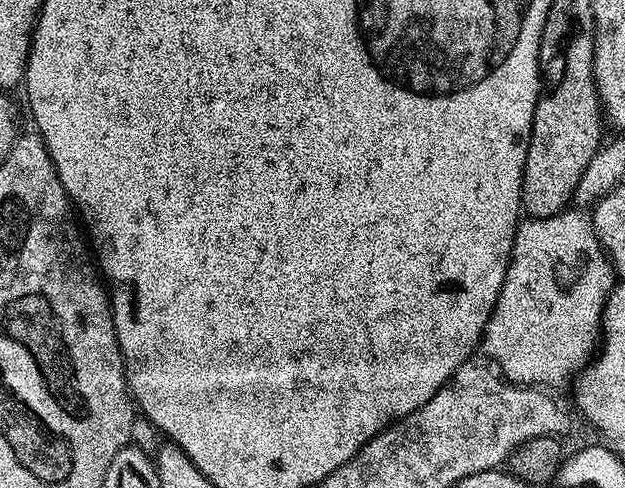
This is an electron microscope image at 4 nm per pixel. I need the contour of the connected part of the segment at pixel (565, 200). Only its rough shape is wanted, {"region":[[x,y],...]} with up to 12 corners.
{"region":[[594,42],[538,102],[522,181],[529,217],[556,216],[603,141]]}

